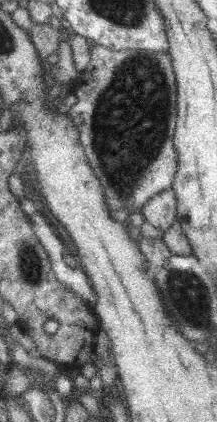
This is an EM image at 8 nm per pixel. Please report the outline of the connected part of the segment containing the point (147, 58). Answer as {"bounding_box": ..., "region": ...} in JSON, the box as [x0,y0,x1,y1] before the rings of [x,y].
{"bounding_box":[65,44,178,214],"region":[[[96,44],[90,47],[91,60],[90,63],[80,72],[76,84],[71,88],[71,91],[76,95],[77,102],[70,104],[65,113],[74,122],[80,134],[80,143],[83,145],[88,163],[100,180],[102,191],[105,195],[106,203],[110,211],[127,210],[130,214],[134,212],[142,212],[142,208],[149,202],[156,194],[172,188],[173,181],[177,172],[178,158],[177,151],[174,147],[173,137],[176,131],[176,120],[178,115],[177,102],[177,83],[176,74],[172,65],[172,58],[169,54],[162,52],[147,52],[146,50],[111,50]]]}

